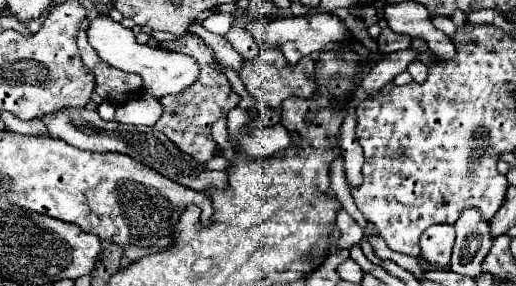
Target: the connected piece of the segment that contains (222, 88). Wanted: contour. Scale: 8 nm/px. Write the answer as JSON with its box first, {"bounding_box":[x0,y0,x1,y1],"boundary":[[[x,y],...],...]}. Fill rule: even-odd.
{"bounding_box":[154,33,240,163],"boundary":[[[186,33],[180,39],[174,39],[174,41],[162,41],[158,47],[166,47],[170,51],[190,55],[192,59],[196,59],[196,63],[200,67],[200,75],[190,87],[186,87],[186,91],[180,91],[180,93],[174,93],[174,95],[164,95],[160,99],[164,113],[158,119],[158,123],[154,123],[154,129],[164,133],[178,149],[182,149],[182,153],[190,155],[198,163],[204,163],[204,161],[208,161],[216,155],[216,143],[210,135],[212,125],[220,117],[226,117],[228,115],[228,103],[238,103],[240,97],[230,89],[226,75],[218,73],[212,67],[214,51],[210,51],[210,47],[206,47],[206,43],[200,37]]]}

